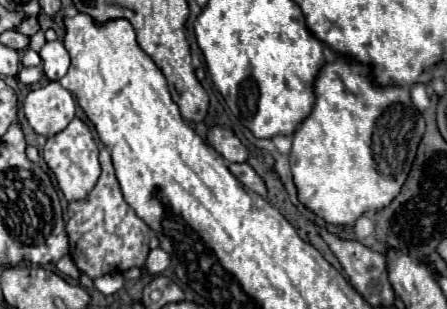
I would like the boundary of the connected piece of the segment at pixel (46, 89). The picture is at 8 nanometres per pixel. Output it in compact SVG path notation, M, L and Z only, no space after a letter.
M47 82L27 94L23 112L35 134L49 138L71 124L75 118L75 100L59 82Z

